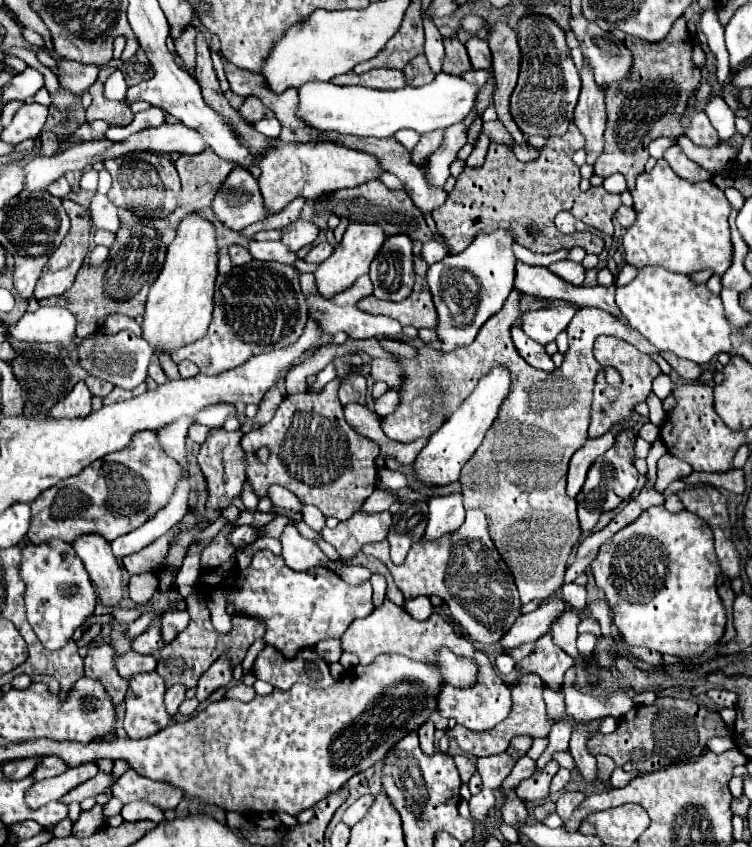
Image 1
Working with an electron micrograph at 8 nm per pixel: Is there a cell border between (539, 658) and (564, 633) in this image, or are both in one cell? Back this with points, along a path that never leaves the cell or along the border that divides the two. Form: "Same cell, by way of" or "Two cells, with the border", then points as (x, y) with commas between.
Two cells, with the border (550, 633), (554, 636), (554, 643), (560, 646), (575, 661)

